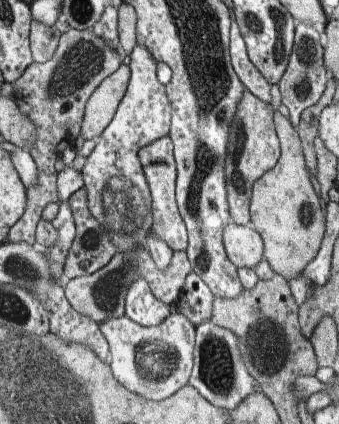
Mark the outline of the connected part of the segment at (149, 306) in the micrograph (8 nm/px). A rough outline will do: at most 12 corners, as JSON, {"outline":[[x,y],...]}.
{"outline":[[138,277],[126,294],[125,314],[157,326],[171,306]]}

